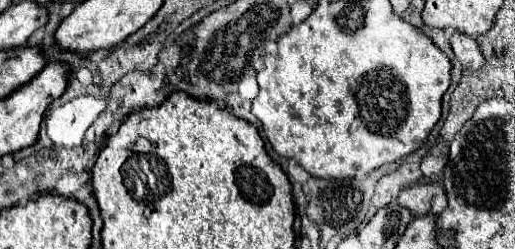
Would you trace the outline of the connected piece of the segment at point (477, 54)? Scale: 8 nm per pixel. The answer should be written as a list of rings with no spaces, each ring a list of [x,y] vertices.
[[[455,32],[451,36],[451,48],[465,70],[479,70],[485,64],[485,58],[477,46],[477,40],[473,36]]]

